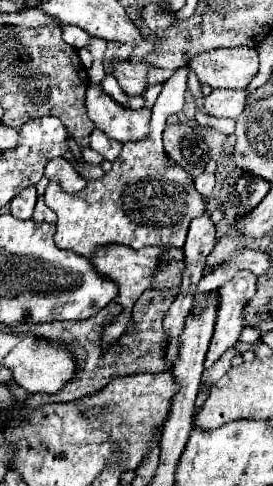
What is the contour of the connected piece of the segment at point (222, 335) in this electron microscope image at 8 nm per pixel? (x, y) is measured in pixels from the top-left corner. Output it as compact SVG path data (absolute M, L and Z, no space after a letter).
M237 272L237 276L229 280L229 284L219 288L217 324L209 344L205 370L209 370L221 358L221 354L239 340L245 328L241 312L253 298L253 292L257 292L257 276L253 276L253 272Z

